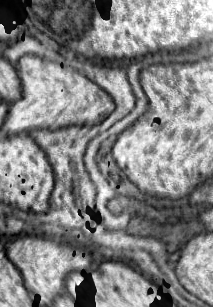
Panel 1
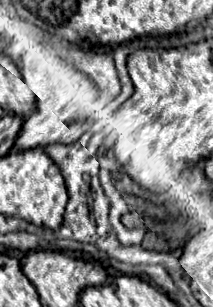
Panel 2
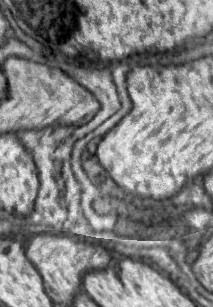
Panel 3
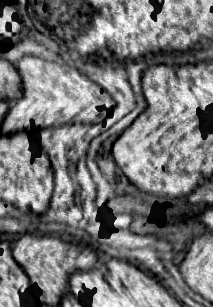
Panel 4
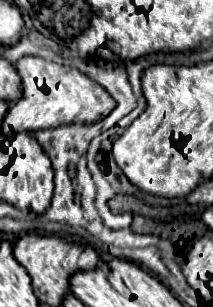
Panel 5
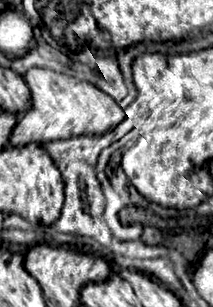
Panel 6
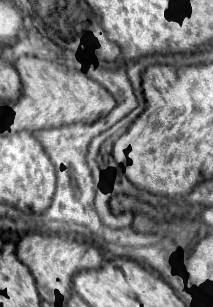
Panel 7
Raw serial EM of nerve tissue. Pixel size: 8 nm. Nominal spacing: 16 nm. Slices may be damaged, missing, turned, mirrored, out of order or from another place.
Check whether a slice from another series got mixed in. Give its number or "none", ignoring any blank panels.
none

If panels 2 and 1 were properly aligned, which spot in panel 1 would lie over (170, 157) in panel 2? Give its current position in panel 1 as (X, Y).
(186, 170)

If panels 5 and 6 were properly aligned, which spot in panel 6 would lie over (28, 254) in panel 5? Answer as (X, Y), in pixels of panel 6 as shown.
(37, 266)

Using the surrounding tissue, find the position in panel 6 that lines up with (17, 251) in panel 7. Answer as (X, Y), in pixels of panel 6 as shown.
(26, 263)

